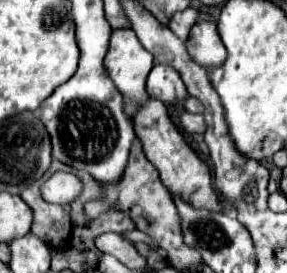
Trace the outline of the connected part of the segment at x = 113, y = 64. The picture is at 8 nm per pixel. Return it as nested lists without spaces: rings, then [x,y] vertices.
[[[114,29],[112,37],[110,37],[110,49],[104,57],[104,67],[108,77],[112,79],[114,87],[122,93],[122,101],[124,101],[124,113],[128,117],[134,117],[138,107],[144,105],[144,101],[148,101],[148,93],[146,93],[146,77],[152,69],[154,61],[152,55],[140,45],[136,33],[132,33],[132,29]]]

